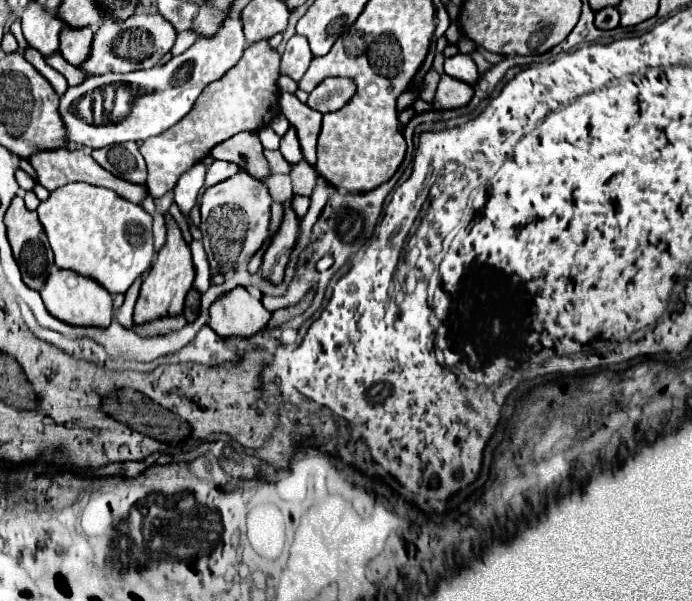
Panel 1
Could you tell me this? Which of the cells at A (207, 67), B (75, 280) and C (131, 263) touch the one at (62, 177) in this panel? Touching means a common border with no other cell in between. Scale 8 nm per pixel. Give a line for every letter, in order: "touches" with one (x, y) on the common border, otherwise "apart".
A: touches (80, 147)
B: apart
C: touches (99, 186)

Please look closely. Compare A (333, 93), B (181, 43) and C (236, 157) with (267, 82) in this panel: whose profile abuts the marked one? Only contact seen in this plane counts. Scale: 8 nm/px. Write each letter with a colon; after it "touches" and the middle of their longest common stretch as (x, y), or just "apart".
A: apart
B: apart
C: touches (229, 137)

